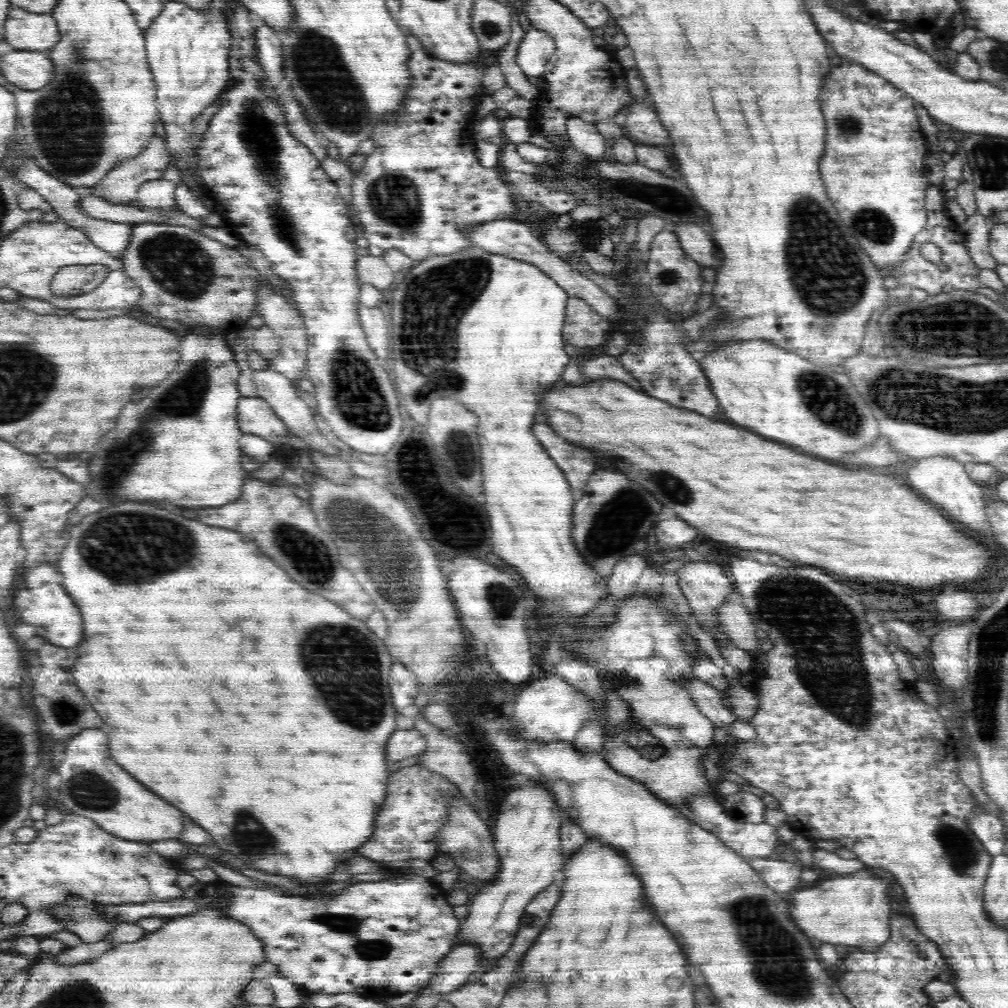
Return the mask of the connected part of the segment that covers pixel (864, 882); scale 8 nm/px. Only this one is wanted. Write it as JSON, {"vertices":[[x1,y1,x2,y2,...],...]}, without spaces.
{"vertices":[[872,870,872,872,854,872,844,876,838,874,838,878,826,880,818,886,798,890,792,898,792,918,796,918,796,926,808,934,812,940,830,942,830,944,844,944,858,946,860,951,877,951,882,944,890,938,890,900,888,900,888,884,894,882,894,877,887,870]]}

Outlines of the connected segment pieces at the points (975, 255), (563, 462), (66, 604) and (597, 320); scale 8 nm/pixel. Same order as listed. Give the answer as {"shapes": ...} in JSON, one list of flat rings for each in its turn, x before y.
{"shapes":[[[974,214,960,226,960,233,964,237,972,261,978,268,996,271,998,263,994,261,989,249,991,228,982,214]],[[534,423,531,431,536,438,540,438,543,447,552,456,552,460,562,468,573,492,579,496,588,485,588,478,592,476,592,470,596,470,594,456,586,450,580,450,564,442,560,436,556,436,550,430,550,426]],[[46,583,31,589,22,589,14,596,14,610,19,612,23,622,33,624,37,627,38,636,46,638,50,644,56,646,76,646,84,632,82,632,82,616,74,600,66,594,60,583]],[[578,297,567,300,563,328,566,343,574,344,578,352,588,354,606,342,606,330,610,330,610,320,596,312,592,306,580,306]]]}

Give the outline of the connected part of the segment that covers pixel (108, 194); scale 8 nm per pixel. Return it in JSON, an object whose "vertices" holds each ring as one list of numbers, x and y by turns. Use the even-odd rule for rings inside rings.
{"vertices":[[150,142,138,157,122,161,99,180,90,195,102,198,105,202,126,204,136,200,136,194,141,184,158,180,168,166,168,154,165,144]]}

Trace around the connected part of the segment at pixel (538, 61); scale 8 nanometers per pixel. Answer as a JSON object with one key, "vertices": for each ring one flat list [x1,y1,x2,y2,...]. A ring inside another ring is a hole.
{"vertices":[[531,26,518,46,516,62,527,77,542,77,554,51,554,39,545,30]]}

